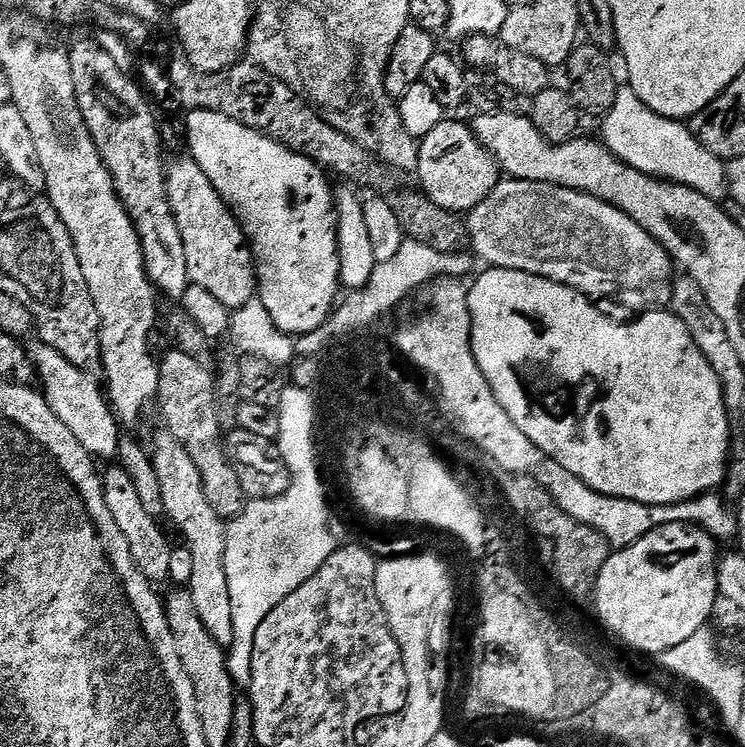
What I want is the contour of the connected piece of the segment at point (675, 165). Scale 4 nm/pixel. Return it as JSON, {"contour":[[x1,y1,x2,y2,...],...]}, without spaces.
{"contour":[[620,87,618,94,614,98,614,106,610,106,610,110,604,113,602,123,604,123,602,143,619,160,626,162,629,168,638,170,647,176,657,176,660,180,670,180,673,184,685,184,687,188,698,190,715,201,719,201,725,195,725,161,720,160,714,154,710,154,710,150,706,150,706,146,702,146,702,142,698,142,698,138,694,135,687,123,679,120,671,120,654,110,650,110,650,106,646,106,642,102,642,98,638,98,638,94,634,94,632,87]]}

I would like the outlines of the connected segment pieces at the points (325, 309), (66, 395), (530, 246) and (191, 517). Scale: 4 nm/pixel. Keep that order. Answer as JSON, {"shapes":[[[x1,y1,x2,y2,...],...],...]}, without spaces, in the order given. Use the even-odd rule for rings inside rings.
{"shapes":[[[198,110,197,112,187,113,186,119,188,119,188,148,192,151,189,152,190,158,200,167,202,174,206,174,206,178,210,178,214,190,218,190,218,194,227,202,228,209,236,215,236,221,244,229,244,234,250,241,252,258,256,265,258,299,262,302,262,306,266,306,274,326,278,326,278,330,282,330,293,338,305,336,314,330,318,330,318,326,325,324,328,317,332,315,333,307,338,300,336,288,341,287,340,258,338,242,336,241,336,202,334,188,333,185,328,185,327,178,329,179,329,177,326,175,325,169,315,164,310,158,306,158,301,152,290,150,286,146,282,146,277,140,262,135,261,132,255,132,238,122,234,122,234,118,226,118,226,114,214,114,210,110]],[[43,342,36,344,32,348,33,367,44,386,42,395,55,416,95,459,113,461,119,455,122,428,101,383,99,386,93,373,74,366,55,348]],[[504,178,486,199,467,213,466,223,471,251,481,261,484,259,485,265,541,276,570,286,589,298,601,296,604,300,617,300,622,307,633,308,636,314,664,310,672,303,672,255,642,230,634,218,585,192,546,182]],[[169,434,158,437,156,452,154,448,151,458,154,474,158,474,158,483,162,485,165,515,176,523,192,555,192,577,187,587,194,598,194,606,198,606,198,616,202,618,202,626,210,630,210,638,227,650,232,647,234,638,234,614,230,608,230,586,226,582,225,521,206,498,202,474,198,474,194,458,190,458,190,454,174,437]]]}

